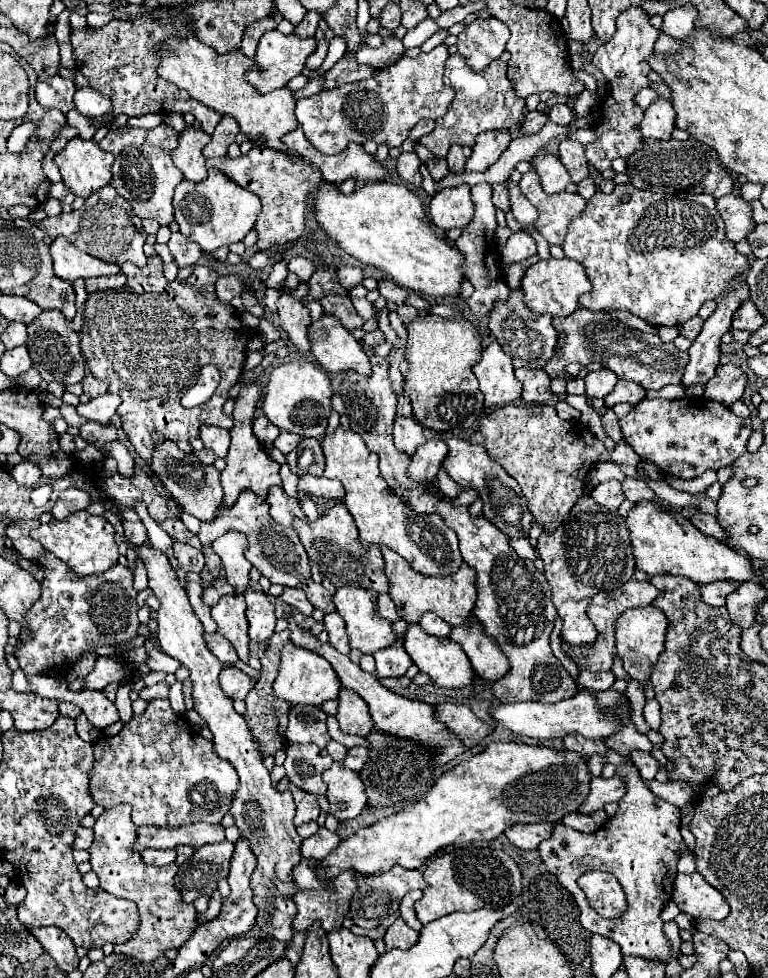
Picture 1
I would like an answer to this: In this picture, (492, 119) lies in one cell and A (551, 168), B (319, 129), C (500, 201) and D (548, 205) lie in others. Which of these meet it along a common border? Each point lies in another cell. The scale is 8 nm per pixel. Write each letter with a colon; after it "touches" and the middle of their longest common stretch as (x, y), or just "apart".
A: apart
B: touches (448, 87)
C: apart
D: apart

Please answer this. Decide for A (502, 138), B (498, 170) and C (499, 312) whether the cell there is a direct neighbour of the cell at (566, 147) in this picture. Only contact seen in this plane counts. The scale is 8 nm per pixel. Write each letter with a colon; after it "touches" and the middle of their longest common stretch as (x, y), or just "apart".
A: apart
B: touches (575, 139)
C: apart

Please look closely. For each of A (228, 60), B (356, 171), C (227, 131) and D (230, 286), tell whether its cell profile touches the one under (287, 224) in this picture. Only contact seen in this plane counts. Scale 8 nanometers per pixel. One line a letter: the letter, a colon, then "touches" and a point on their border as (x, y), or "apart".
A: touches (279, 151)
B: touches (316, 167)
C: touches (216, 156)
D: apart

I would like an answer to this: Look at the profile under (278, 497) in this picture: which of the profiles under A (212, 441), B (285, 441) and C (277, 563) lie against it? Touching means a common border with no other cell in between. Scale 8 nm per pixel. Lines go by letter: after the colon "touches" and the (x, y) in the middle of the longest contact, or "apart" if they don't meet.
A: apart
B: apart
C: touches (272, 517)

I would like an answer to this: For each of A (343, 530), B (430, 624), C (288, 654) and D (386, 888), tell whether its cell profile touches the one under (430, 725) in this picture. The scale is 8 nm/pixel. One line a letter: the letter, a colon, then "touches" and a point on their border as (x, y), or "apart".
A: apart
B: apart
C: touches (322, 657)
D: apart

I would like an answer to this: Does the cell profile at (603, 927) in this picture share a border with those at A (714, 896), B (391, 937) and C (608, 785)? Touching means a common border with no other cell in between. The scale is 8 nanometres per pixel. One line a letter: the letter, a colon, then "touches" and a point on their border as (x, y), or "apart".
A: touches (673, 885)
B: apart
C: touches (625, 786)

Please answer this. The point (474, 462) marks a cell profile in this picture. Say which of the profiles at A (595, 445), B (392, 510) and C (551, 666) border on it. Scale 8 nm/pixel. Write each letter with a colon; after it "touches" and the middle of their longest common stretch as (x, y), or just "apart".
A: touches (506, 473)
B: apart
C: touches (496, 526)

